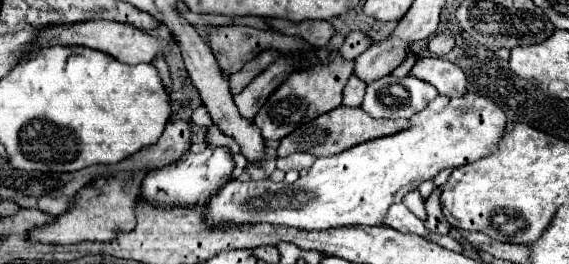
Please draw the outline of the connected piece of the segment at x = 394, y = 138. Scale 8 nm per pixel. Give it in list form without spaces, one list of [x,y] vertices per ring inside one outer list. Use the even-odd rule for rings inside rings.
[[[465,93],[463,97],[445,97],[445,95],[437,95],[423,111],[419,111],[417,115],[413,115],[409,119],[409,127],[405,131],[399,131],[397,135],[389,135],[389,137],[381,137],[381,139],[371,139],[365,143],[359,143],[357,147],[351,147],[339,155],[331,155],[331,157],[321,157],[315,161],[315,165],[309,169],[309,173],[301,175],[295,183],[273,183],[271,179],[263,179],[263,181],[239,181],[233,179],[229,183],[225,183],[225,187],[221,187],[221,191],[217,191],[217,195],[213,195],[211,203],[209,203],[209,221],[211,223],[277,223],[277,225],[287,225],[287,227],[297,227],[297,229],[329,229],[329,227],[339,227],[339,225],[383,225],[383,215],[385,211],[393,205],[393,203],[401,203],[403,197],[417,189],[423,181],[433,179],[439,171],[443,169],[455,169],[467,163],[473,163],[481,157],[487,157],[491,153],[497,151],[501,137],[505,135],[505,113],[501,111],[499,105],[495,105],[491,99],[481,97],[477,93]]]

